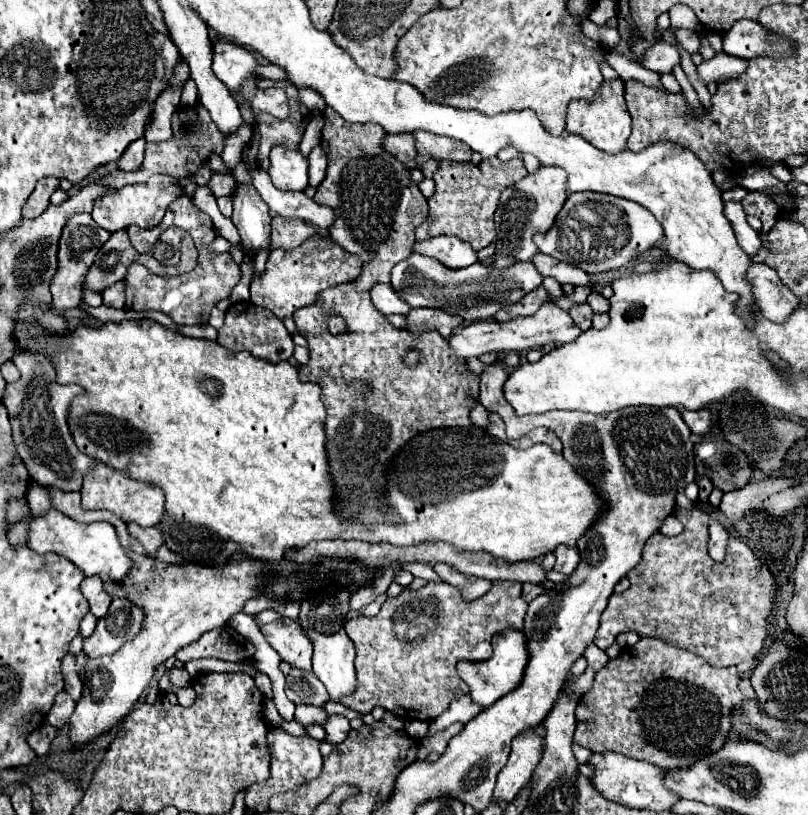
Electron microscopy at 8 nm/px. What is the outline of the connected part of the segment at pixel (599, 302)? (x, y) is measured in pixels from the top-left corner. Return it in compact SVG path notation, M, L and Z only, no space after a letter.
M591 292L589 298L587 298L587 304L593 308L593 312L609 312L609 300L605 300L599 292Z

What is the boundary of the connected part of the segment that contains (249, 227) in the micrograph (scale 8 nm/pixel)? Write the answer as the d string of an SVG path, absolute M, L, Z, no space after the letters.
M239 184L233 192L233 224L241 234L245 248L259 252L269 246L271 216L267 204L251 184Z

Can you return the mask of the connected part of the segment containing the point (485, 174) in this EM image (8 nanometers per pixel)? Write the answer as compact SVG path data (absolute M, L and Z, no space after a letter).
M485 158L479 164L455 164L451 160L443 160L433 174L435 180L435 194L427 200L429 202L429 214L427 220L415 230L417 240L427 240L433 236L457 236L473 246L473 250L481 250L489 246L495 240L495 224L493 214L499 204L499 194L505 186L513 186L515 180L521 180L527 176L527 170L523 166L523 160L511 158L507 162L501 162L497 158Z

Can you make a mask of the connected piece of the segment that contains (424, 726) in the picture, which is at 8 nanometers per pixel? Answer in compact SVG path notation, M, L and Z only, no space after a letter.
M413 720L413 722L409 722L409 724L405 726L405 732L407 732L409 736L417 738L417 740L423 740L425 734L427 734L427 730L429 730L429 722L423 722L423 720Z

